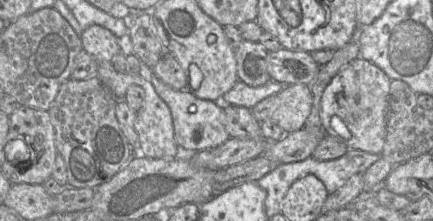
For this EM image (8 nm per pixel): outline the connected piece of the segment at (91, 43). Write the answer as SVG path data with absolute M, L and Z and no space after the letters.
M91 25L80 35L83 51L91 55L99 63L111 62L112 58L121 52L120 38L108 29Z

